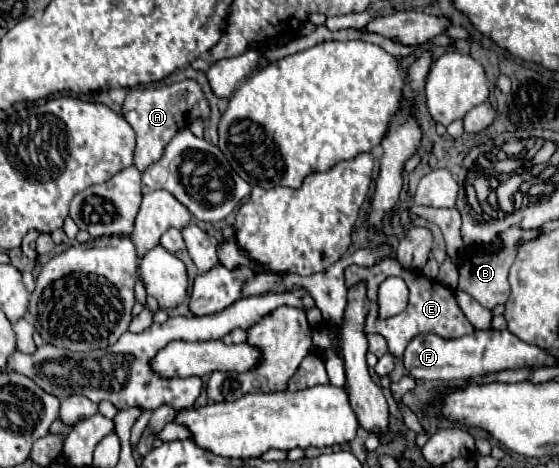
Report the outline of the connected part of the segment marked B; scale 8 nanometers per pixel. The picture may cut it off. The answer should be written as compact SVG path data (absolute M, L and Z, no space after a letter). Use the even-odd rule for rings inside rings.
M508 227L506 231L502 231L502 235L498 235L502 239L502 247L494 253L478 253L478 251L470 251L464 253L458 261L458 273L460 273L460 281L458 281L458 289L466 291L468 295L472 295L480 305L484 305L486 309L494 309L500 303L500 289L502 289L502 303L506 303L508 295L510 295L510 285L508 285L508 269L514 261L514 255L518 251L518 243L526 243L530 239L536 239L540 235L540 229L530 229L530 231L522 231L522 227Z

